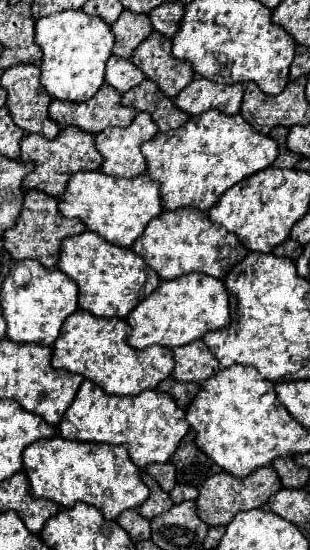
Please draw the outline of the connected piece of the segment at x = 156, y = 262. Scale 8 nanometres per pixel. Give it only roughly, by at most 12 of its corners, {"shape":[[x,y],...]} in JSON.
{"shape":[[162,211],[132,245],[160,279],[224,279],[248,255],[206,213]]}

